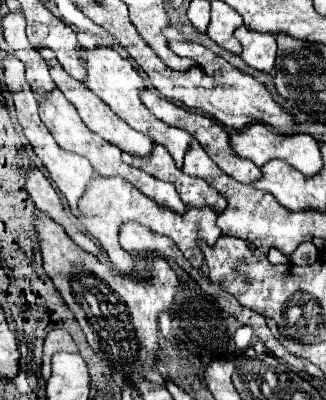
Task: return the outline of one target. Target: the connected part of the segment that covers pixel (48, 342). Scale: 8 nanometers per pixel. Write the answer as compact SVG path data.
M55 328L47 334L43 344L43 364L41 364L41 376L47 380L51 374L51 358L55 352L77 352L77 344L73 342L71 334L63 328Z

